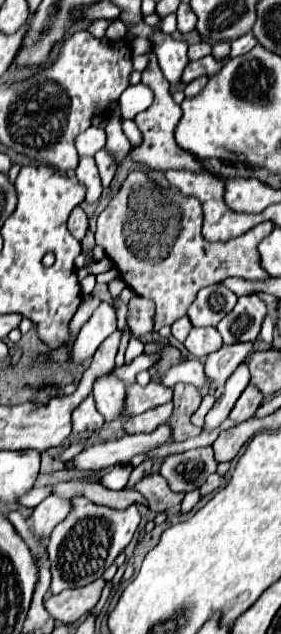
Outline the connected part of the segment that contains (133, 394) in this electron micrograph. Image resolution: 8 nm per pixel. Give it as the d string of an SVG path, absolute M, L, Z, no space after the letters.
M151 381L147 387L141 387L139 383L133 383L131 387L127 387L127 409L125 413L137 415L143 413L147 409L153 409L157 405L163 405L167 401L173 401L173 389Z

